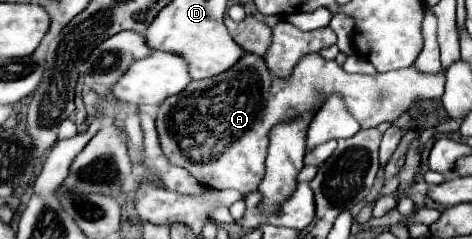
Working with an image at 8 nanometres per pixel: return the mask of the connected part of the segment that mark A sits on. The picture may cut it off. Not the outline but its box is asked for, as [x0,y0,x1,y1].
[157,54,445,196]

